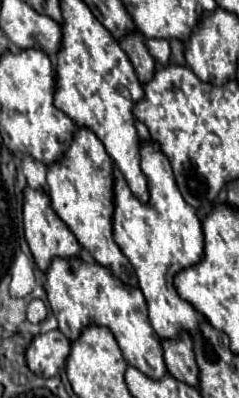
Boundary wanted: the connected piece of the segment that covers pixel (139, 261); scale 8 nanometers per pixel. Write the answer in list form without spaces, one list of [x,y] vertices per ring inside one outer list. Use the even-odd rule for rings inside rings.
[[[142,143],[140,157],[142,157],[142,173],[148,177],[150,201],[142,205],[134,197],[126,181],[122,179],[120,171],[114,167],[114,179],[116,179],[116,185],[114,185],[114,203],[116,203],[114,239],[136,271],[140,289],[148,303],[150,323],[154,331],[158,333],[158,337],[178,339],[182,331],[190,333],[192,337],[198,337],[200,323],[206,321],[206,317],[178,295],[174,287],[174,275],[202,261],[204,257],[202,223],[200,223],[198,211],[192,205],[188,205],[182,193],[178,191],[172,167],[166,155],[160,151],[158,143],[152,143],[152,145]]]

